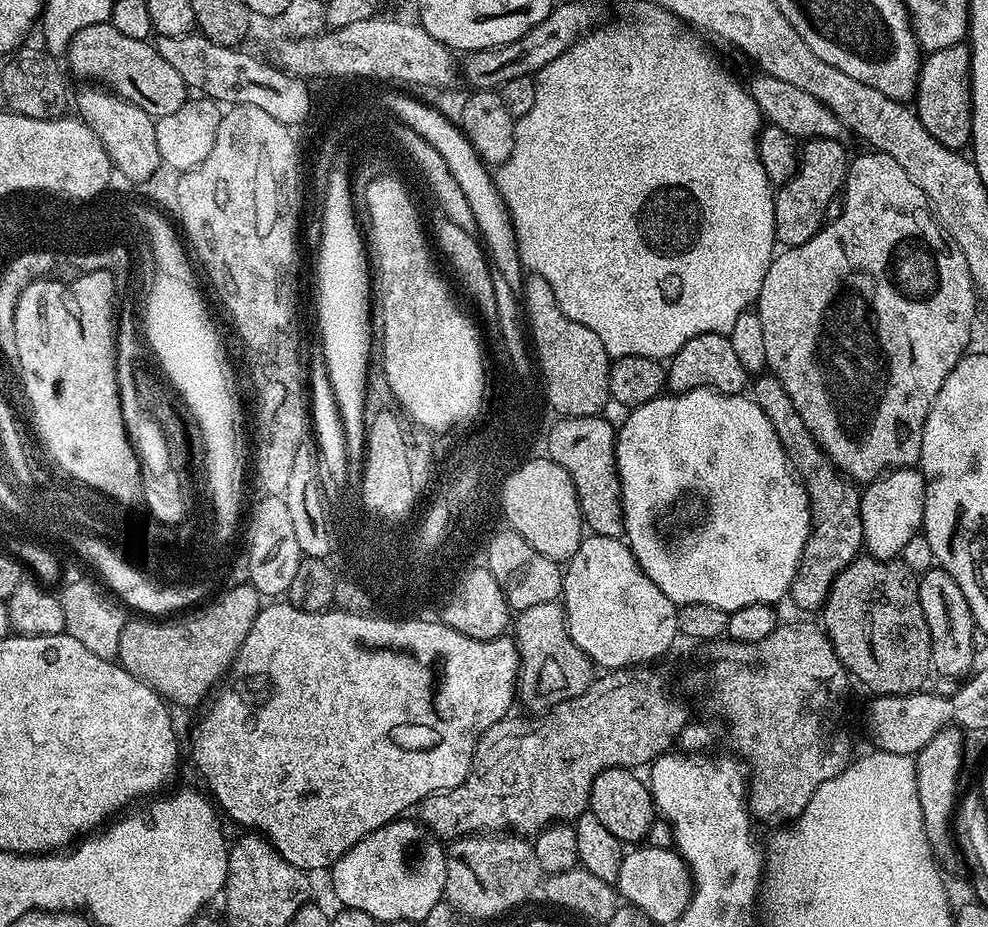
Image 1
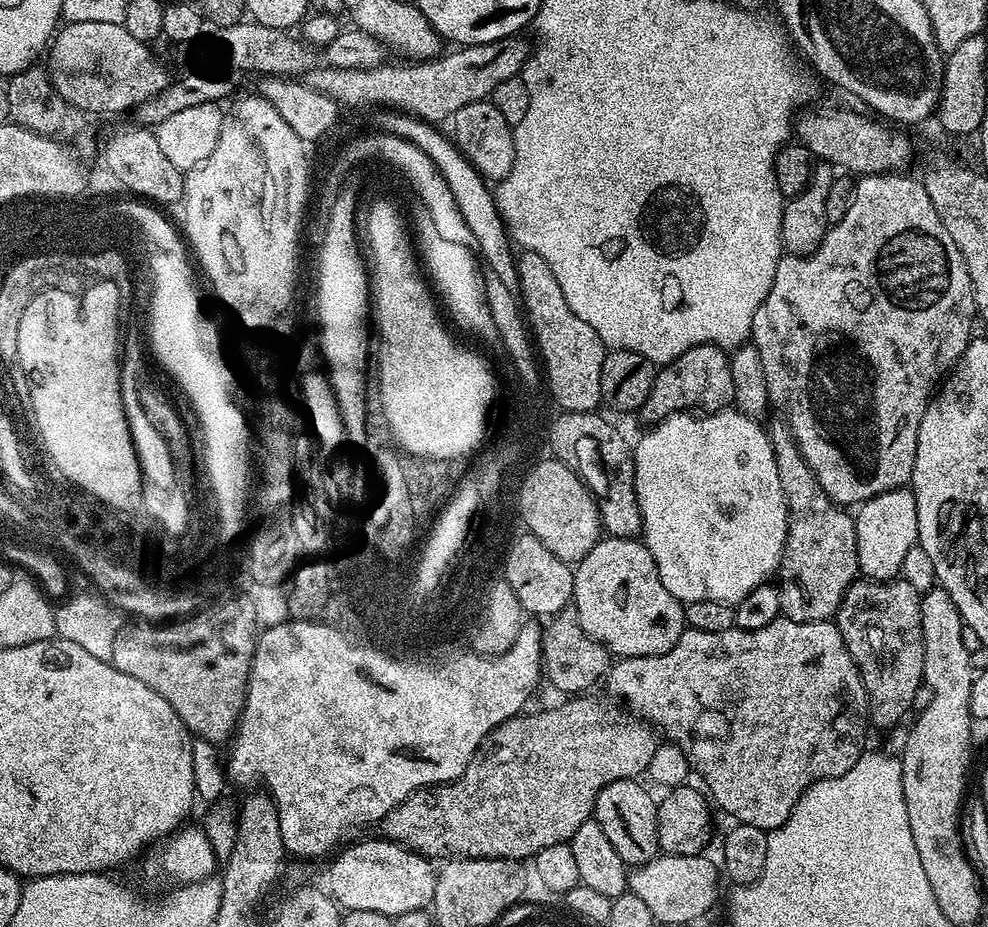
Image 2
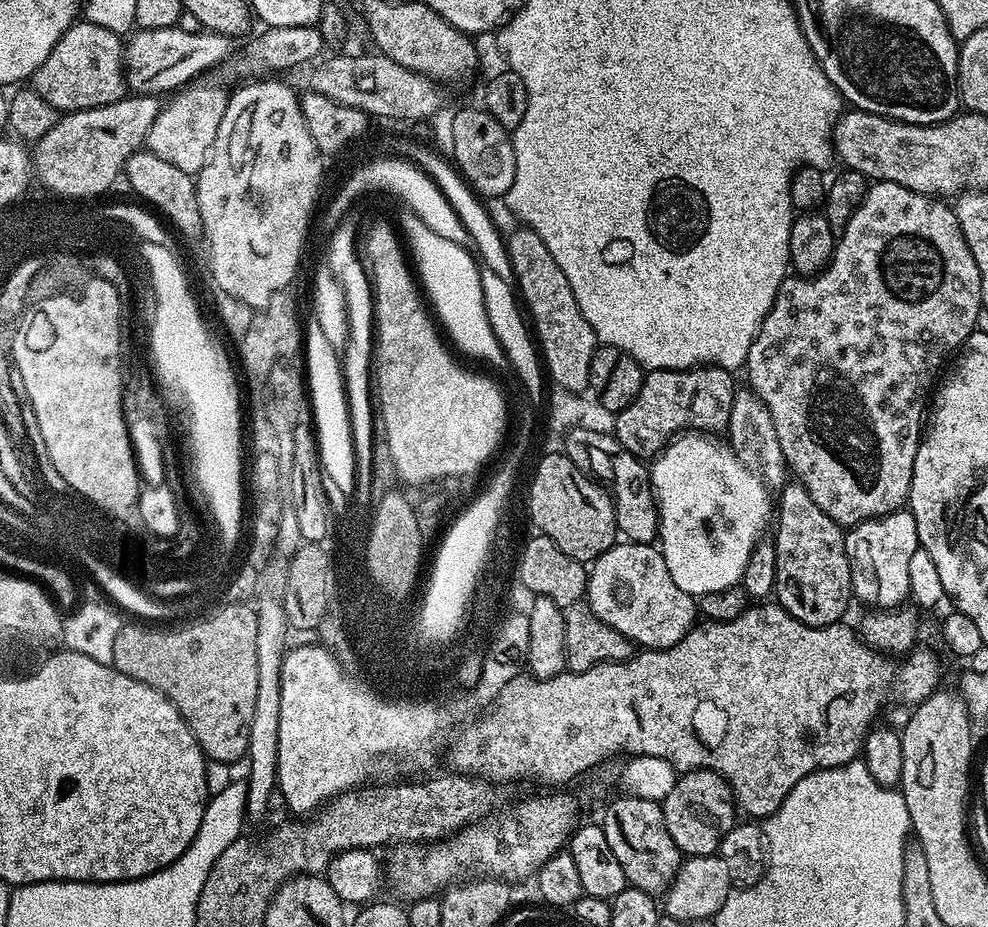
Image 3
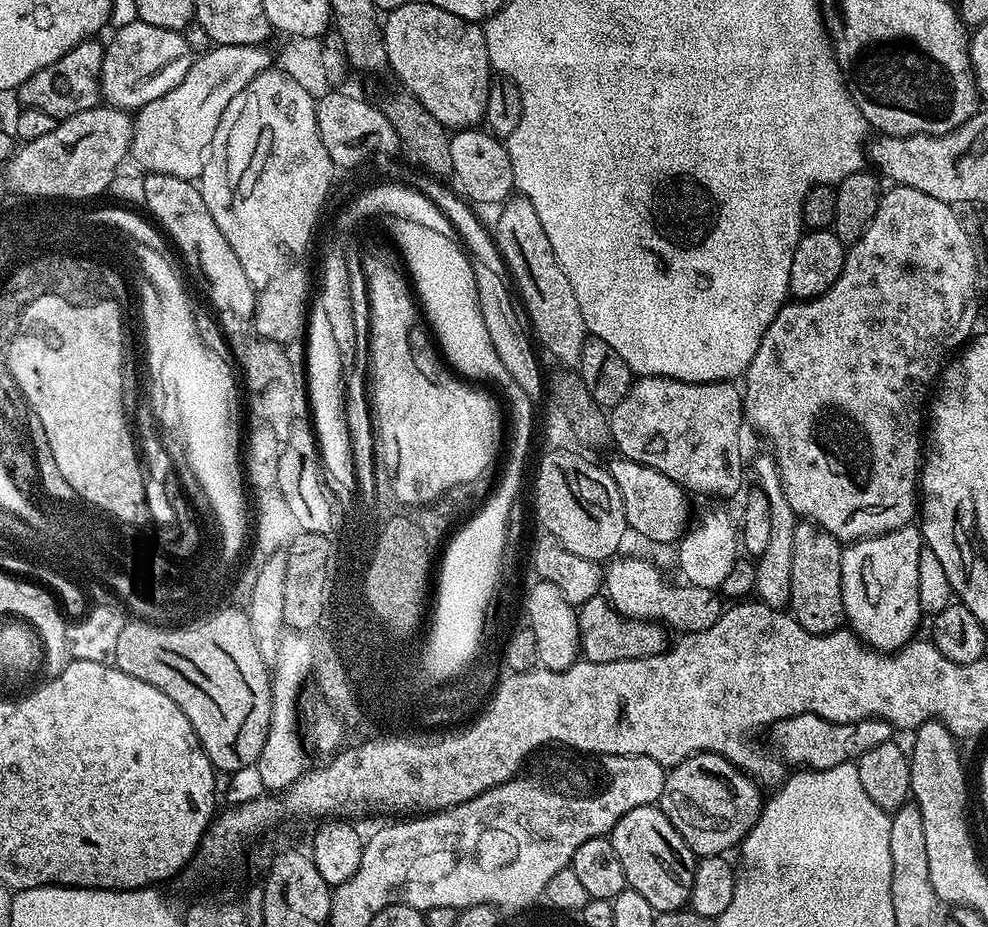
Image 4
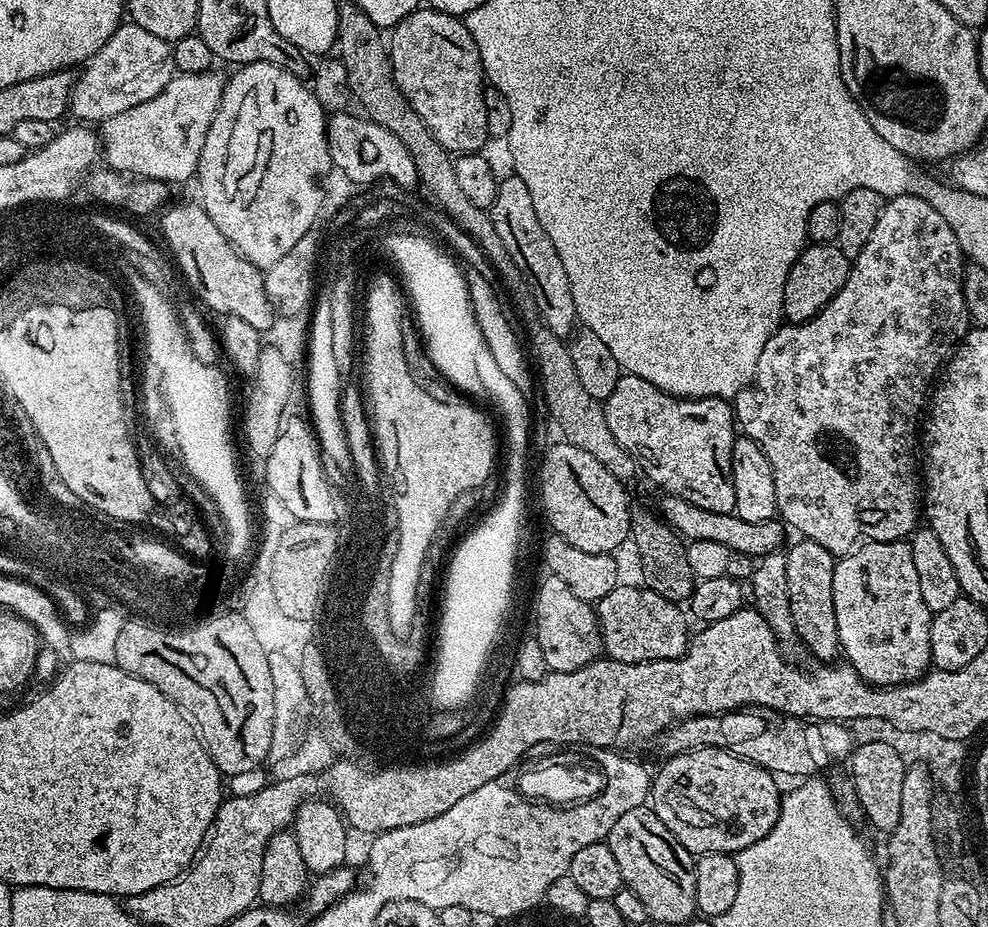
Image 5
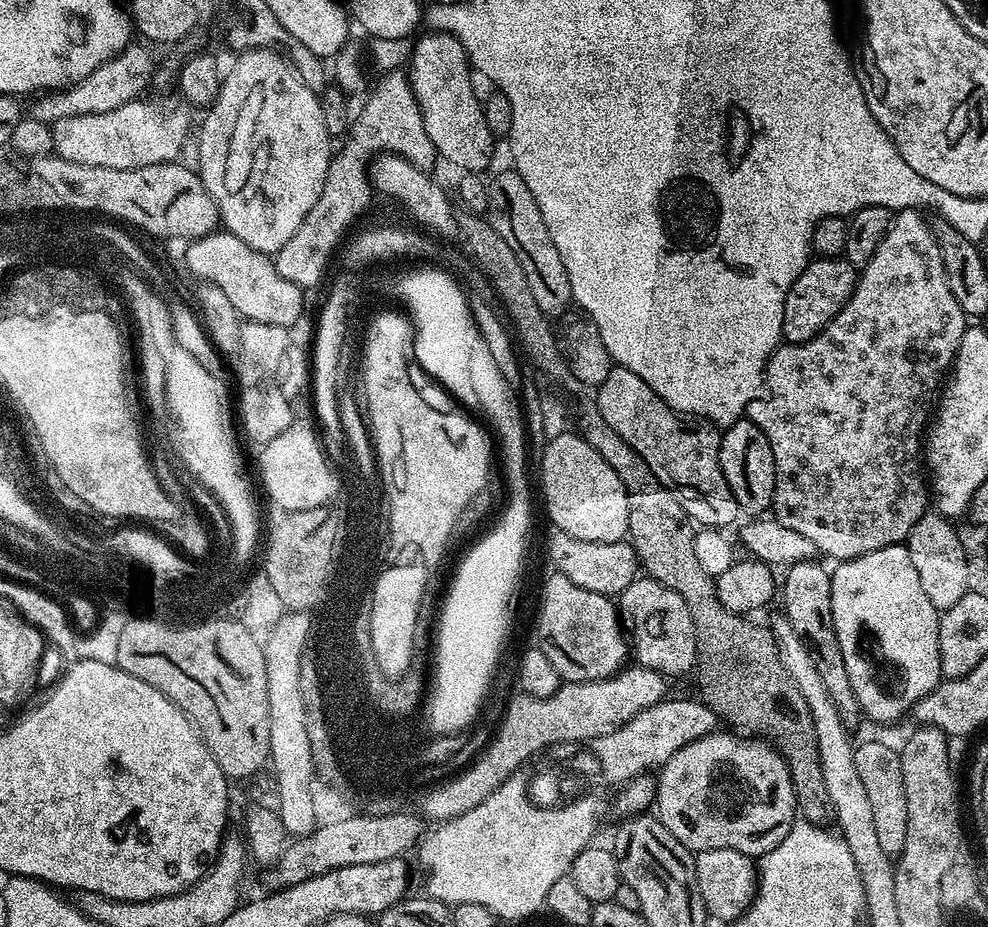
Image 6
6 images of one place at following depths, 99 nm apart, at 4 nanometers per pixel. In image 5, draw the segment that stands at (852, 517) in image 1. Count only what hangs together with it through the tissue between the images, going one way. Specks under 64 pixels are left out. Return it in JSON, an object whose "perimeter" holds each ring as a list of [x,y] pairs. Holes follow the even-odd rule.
{"perimeter":[[[797,539],[792,552],[787,553],[786,578],[790,582],[790,614],[794,618],[794,630],[820,662],[832,662],[841,655],[838,638],[838,618],[834,614],[834,570],[837,557],[818,542]]]}

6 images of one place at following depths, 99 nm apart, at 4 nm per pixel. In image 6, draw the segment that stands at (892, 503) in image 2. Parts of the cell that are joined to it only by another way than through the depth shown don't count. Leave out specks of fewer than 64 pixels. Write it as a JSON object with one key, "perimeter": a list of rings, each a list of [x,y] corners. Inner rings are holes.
{"perimeter":[[[907,543],[891,544],[882,550],[874,550],[862,554],[853,560],[845,560],[837,563],[831,569],[832,585],[830,586],[830,610],[834,618],[834,630],[838,634],[838,646],[842,646],[842,658],[846,661],[846,674],[850,678],[850,686],[860,703],[860,711],[866,717],[877,720],[880,724],[892,724],[895,720],[900,720],[904,715],[911,713],[917,702],[930,690],[934,690],[940,683],[940,651],[938,650],[938,626],[940,625],[940,612],[926,598],[926,590],[922,590],[922,581],[918,579],[918,570],[914,570],[914,562],[910,562],[910,550]]]}

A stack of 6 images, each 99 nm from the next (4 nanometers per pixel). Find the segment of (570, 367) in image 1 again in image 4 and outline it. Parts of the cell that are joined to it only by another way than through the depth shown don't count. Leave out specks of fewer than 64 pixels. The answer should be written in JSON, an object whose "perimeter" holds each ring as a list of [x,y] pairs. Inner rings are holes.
{"perimeter":[[[516,194],[504,201],[499,212],[496,230],[494,228],[496,247],[507,271],[512,271],[516,279],[514,288],[516,292],[520,291],[524,299],[527,319],[538,327],[541,336],[544,336],[544,343],[556,355],[564,357],[564,360],[575,360],[580,340],[586,335],[584,319],[578,310],[578,298],[574,298],[574,286],[570,286],[566,274],[562,274],[554,258],[554,250],[550,250],[550,238],[546,238],[546,230],[542,230],[542,222],[538,222],[534,206],[530,206],[525,196]]]}

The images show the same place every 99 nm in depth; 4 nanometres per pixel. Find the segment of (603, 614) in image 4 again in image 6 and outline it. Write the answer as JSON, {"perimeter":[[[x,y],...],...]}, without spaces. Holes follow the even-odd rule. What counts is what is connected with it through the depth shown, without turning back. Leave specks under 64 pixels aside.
{"perimeter":[[[644,574],[630,582],[626,590],[618,597],[618,611],[620,623],[628,637],[631,655],[636,656],[635,663],[641,668],[649,668],[660,673],[665,678],[680,676],[683,672],[693,671],[696,663],[696,638],[692,634],[692,619],[690,610],[682,598],[670,586],[662,586],[662,582],[653,580],[651,576]]]}

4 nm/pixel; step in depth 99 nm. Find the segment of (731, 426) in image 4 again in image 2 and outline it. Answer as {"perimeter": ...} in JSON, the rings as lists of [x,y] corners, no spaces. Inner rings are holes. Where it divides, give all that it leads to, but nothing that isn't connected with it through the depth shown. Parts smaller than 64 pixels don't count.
{"perimeter":[[[703,344],[686,350],[657,371],[650,398],[642,409],[643,419],[648,422],[664,420],[676,412],[696,410],[701,404],[704,410],[729,407],[734,401],[734,378],[728,365],[729,353],[716,344]]]}

